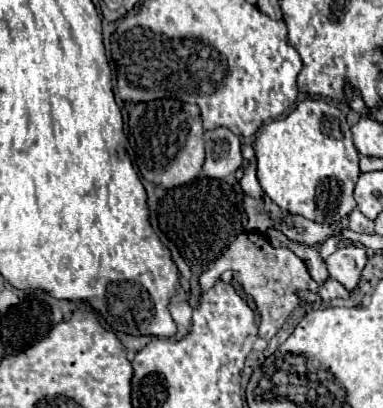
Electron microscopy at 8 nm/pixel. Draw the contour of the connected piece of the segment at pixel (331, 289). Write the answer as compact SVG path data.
M335 281L323 283L319 295L321 295L325 301L327 301L327 299L333 299L333 297L349 297L349 293L347 293L339 283L335 283Z

